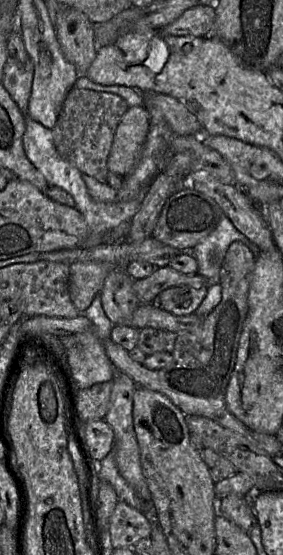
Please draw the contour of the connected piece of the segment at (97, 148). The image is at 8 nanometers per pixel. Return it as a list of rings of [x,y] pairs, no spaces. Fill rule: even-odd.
[[[73,87],[67,94],[57,122],[52,129],[58,154],[82,173],[107,183],[107,160],[114,134],[129,106],[118,95]]]

